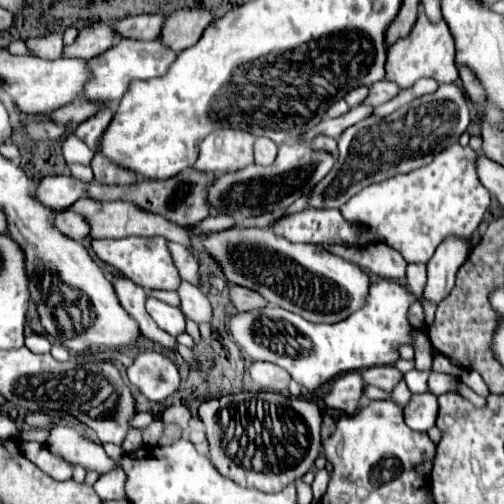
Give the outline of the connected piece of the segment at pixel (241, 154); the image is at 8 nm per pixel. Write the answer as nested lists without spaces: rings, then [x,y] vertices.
[[[222,129],[210,133],[200,143],[200,157],[194,163],[202,173],[232,173],[254,163],[252,135],[240,129]]]

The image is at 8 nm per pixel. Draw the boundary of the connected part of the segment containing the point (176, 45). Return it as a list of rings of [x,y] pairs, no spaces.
[[[174,11],[164,19],[160,41],[174,53],[180,53],[200,39],[210,21],[212,15],[208,11]]]

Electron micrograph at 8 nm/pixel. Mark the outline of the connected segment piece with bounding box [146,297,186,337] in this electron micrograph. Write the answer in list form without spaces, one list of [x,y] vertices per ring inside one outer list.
[[[148,297],[146,301],[146,311],[150,313],[150,317],[158,323],[160,329],[164,329],[170,335],[180,335],[186,331],[186,319],[180,311],[180,307],[172,307],[164,301],[158,301],[154,297]]]

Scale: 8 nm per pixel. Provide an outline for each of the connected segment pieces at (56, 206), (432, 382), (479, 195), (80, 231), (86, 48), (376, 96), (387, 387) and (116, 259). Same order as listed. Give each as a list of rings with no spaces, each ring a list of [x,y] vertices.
[[[66,175],[42,177],[38,187],[34,189],[34,199],[44,203],[54,211],[62,211],[70,207],[76,199],[86,195],[86,185],[82,181],[74,181]]]
[[[430,371],[430,379],[428,379],[430,393],[434,393],[434,395],[442,395],[442,393],[448,393],[448,391],[458,393],[458,385],[460,385],[460,379],[456,375]]]
[[[454,143],[442,151],[434,163],[410,171],[410,175],[394,175],[382,183],[374,183],[356,193],[340,207],[348,221],[362,221],[374,227],[378,241],[392,245],[406,263],[428,263],[436,247],[448,237],[468,239],[480,225],[490,205],[490,191],[480,183],[476,173],[476,153]]]
[[[72,211],[56,213],[56,217],[54,217],[54,227],[56,227],[62,235],[66,235],[66,237],[70,237],[70,239],[74,239],[74,241],[82,241],[82,239],[88,237],[88,233],[90,233],[90,227],[88,227],[86,219],[82,219],[82,215],[72,213]]]
[[[94,23],[84,27],[72,45],[64,47],[62,57],[76,57],[76,59],[88,61],[100,55],[102,51],[110,49],[112,41],[114,41],[112,27],[108,27],[106,23]]]
[[[378,81],[370,87],[370,93],[368,97],[362,101],[362,105],[370,105],[370,107],[378,107],[386,101],[390,101],[396,93],[398,93],[398,85],[396,83],[390,83],[390,81]]]
[[[382,365],[382,367],[370,367],[366,371],[362,371],[364,379],[368,385],[376,385],[384,391],[392,391],[400,381],[402,381],[402,373],[394,367],[394,365]]]
[[[138,237],[96,239],[96,241],[92,241],[92,249],[100,261],[104,261],[106,265],[112,265],[116,271],[120,271],[124,277],[132,279],[134,283],[138,283],[146,291],[152,291],[152,289],[174,291],[182,283],[178,269],[174,267],[172,255],[168,251],[168,241],[162,237],[152,237],[152,239],[138,239]]]

